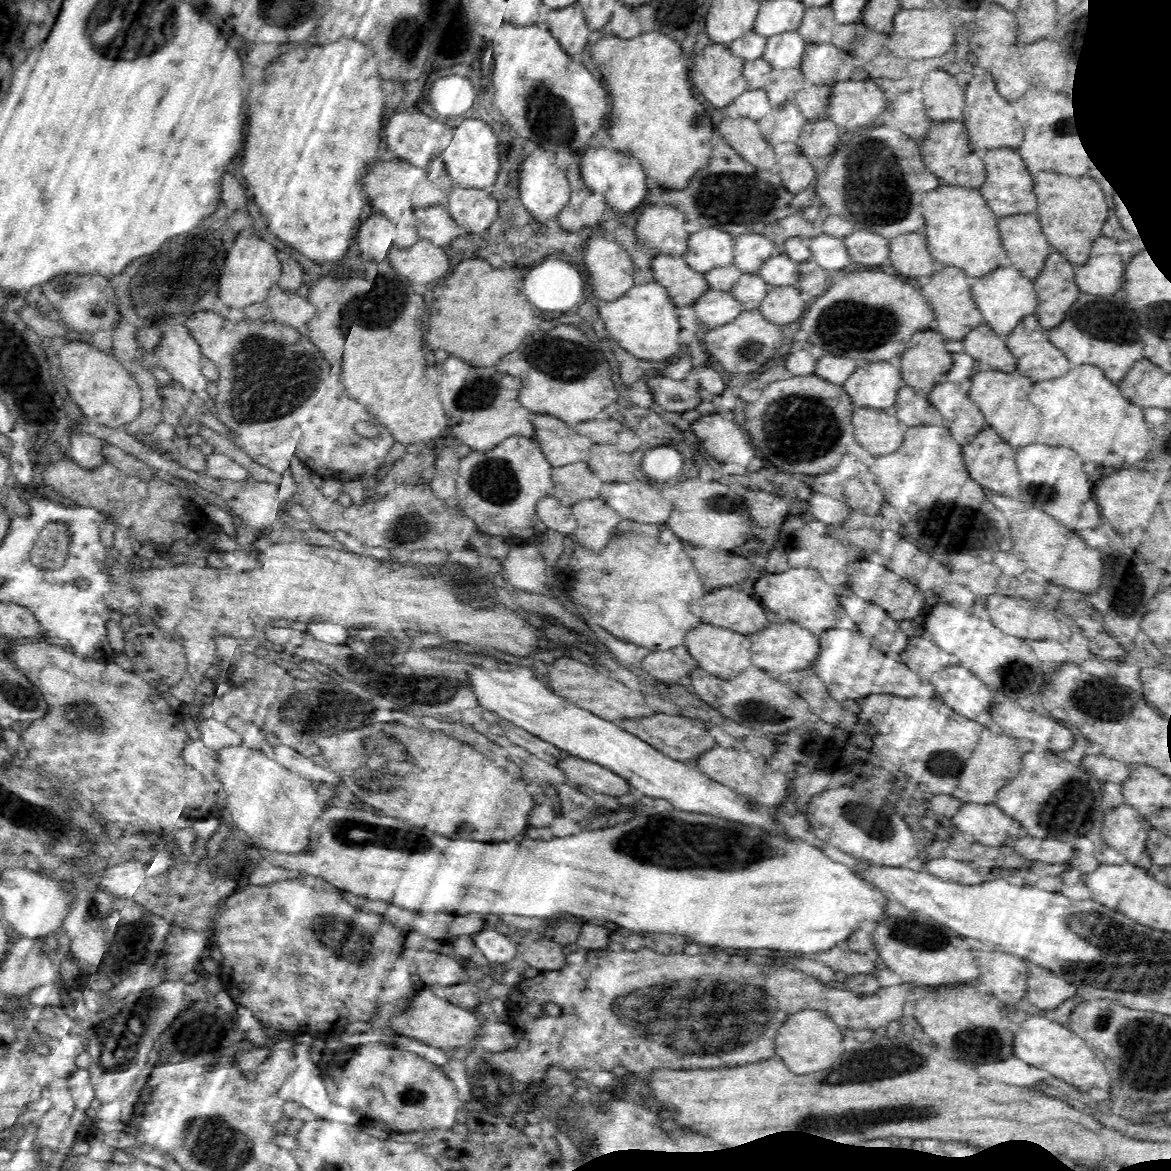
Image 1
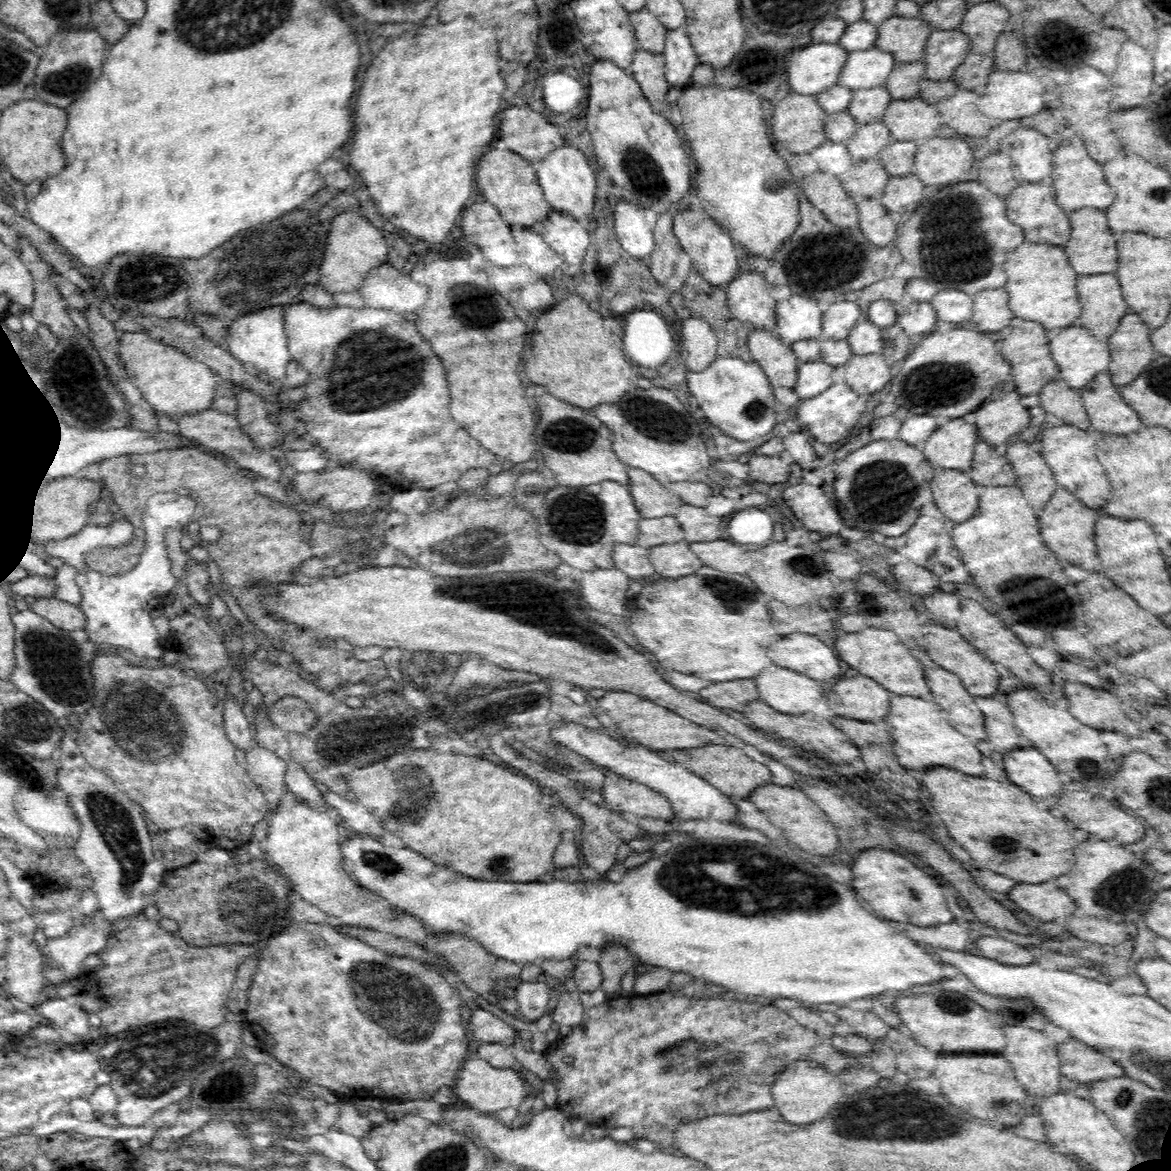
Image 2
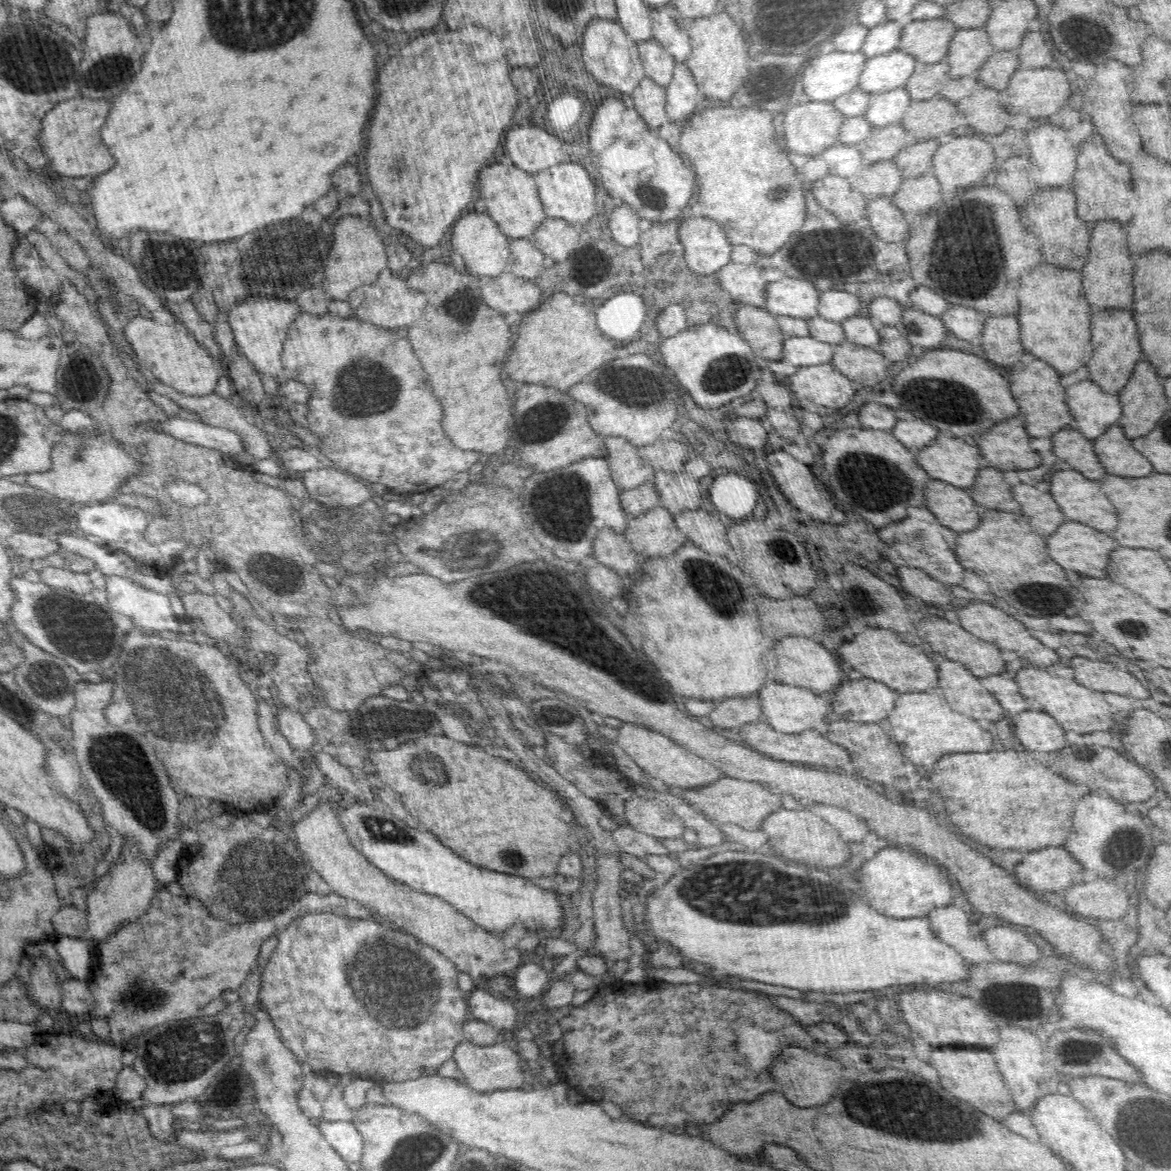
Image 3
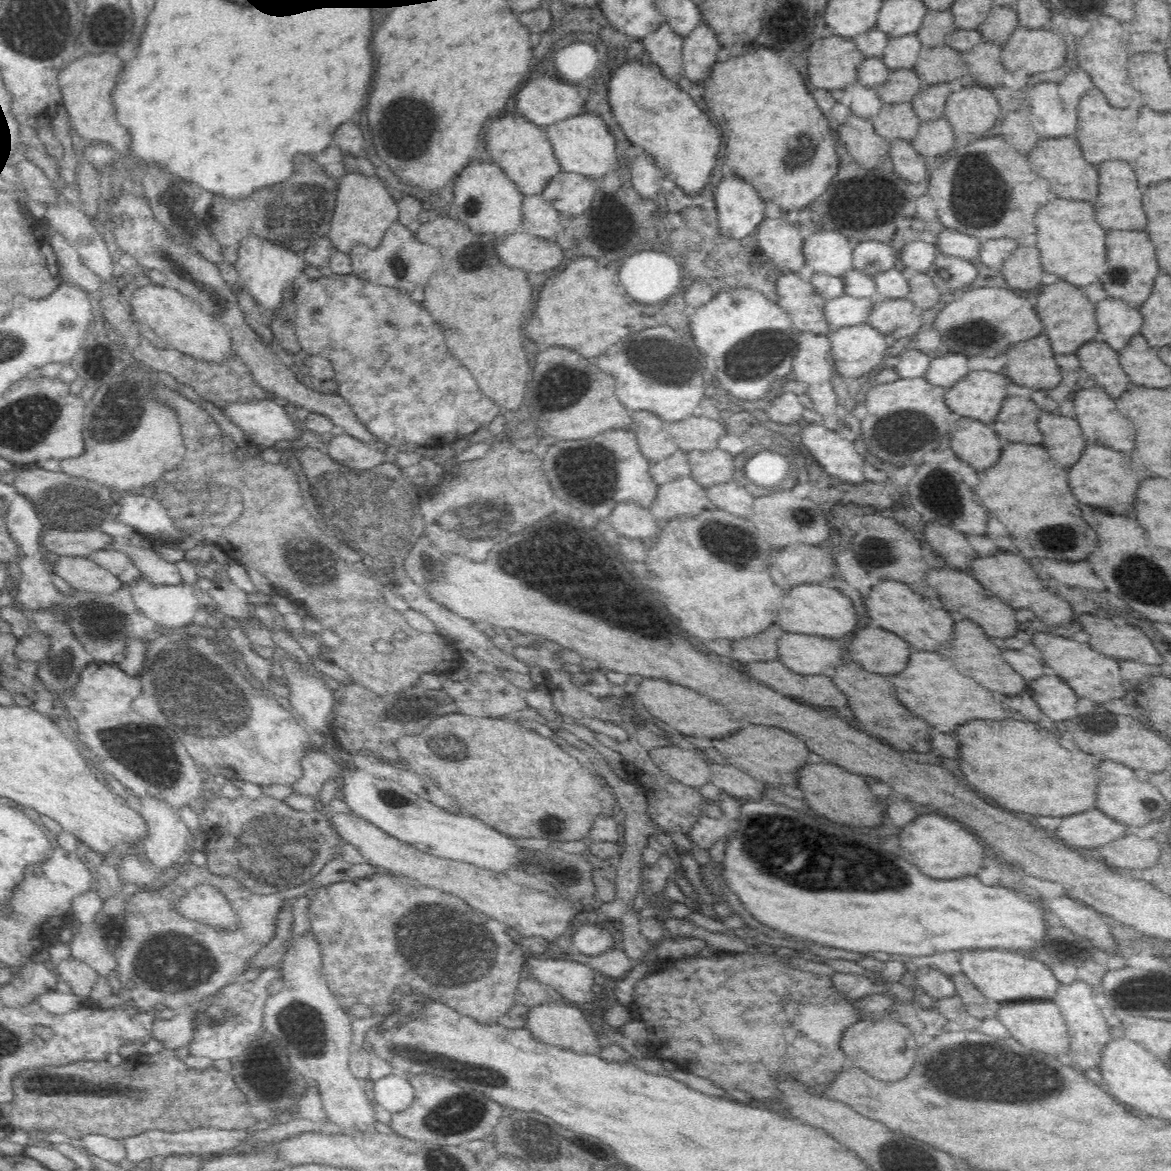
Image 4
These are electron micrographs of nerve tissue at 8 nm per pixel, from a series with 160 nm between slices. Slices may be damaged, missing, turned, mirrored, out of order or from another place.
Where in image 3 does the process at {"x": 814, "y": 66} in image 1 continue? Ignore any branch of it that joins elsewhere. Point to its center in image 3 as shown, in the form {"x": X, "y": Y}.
{"x": 932, "y": 119}

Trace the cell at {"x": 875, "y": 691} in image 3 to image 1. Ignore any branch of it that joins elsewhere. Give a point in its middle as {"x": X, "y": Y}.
{"x": 788, "y": 647}

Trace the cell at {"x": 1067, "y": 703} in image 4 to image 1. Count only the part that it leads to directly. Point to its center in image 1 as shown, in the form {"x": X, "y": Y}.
{"x": 955, "y": 685}

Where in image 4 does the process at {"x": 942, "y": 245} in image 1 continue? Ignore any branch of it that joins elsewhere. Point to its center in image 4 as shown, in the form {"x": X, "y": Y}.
{"x": 1072, "y": 245}

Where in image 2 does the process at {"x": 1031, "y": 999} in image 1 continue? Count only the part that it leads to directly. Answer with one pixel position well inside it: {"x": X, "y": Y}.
{"x": 1081, "y": 1063}

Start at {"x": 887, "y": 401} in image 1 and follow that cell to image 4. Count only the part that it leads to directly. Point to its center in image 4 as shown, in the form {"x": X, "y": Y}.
{"x": 981, "y": 395}

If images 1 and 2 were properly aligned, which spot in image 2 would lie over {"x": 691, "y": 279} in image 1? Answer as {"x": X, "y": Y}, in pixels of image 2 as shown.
{"x": 777, "y": 357}

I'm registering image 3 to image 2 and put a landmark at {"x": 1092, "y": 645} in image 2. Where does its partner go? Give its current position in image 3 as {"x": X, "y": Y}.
{"x": 1094, "y": 632}

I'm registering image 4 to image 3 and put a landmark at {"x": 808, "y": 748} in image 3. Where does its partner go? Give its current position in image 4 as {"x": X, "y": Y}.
{"x": 824, "y": 699}

